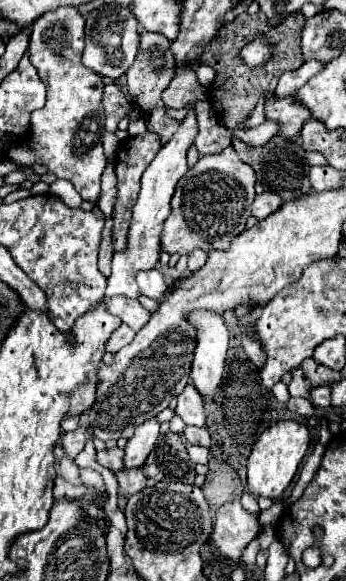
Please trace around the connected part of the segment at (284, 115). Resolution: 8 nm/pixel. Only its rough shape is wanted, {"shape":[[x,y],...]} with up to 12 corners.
{"shape":[[269,98],[265,118],[279,124],[279,136],[295,140],[311,114],[295,100]]}

